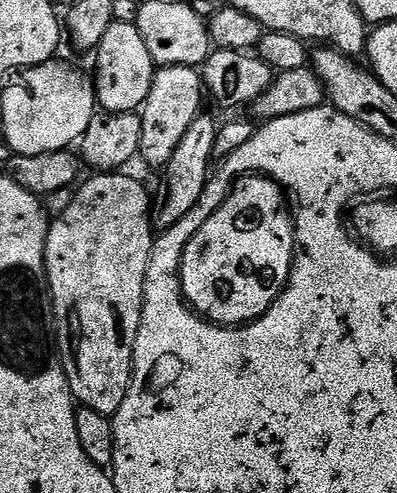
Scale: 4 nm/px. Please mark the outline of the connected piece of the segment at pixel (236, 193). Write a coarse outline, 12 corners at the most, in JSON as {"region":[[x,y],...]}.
{"region":[[244,175],[192,236],[180,292],[256,321],[297,251],[285,190]]}

